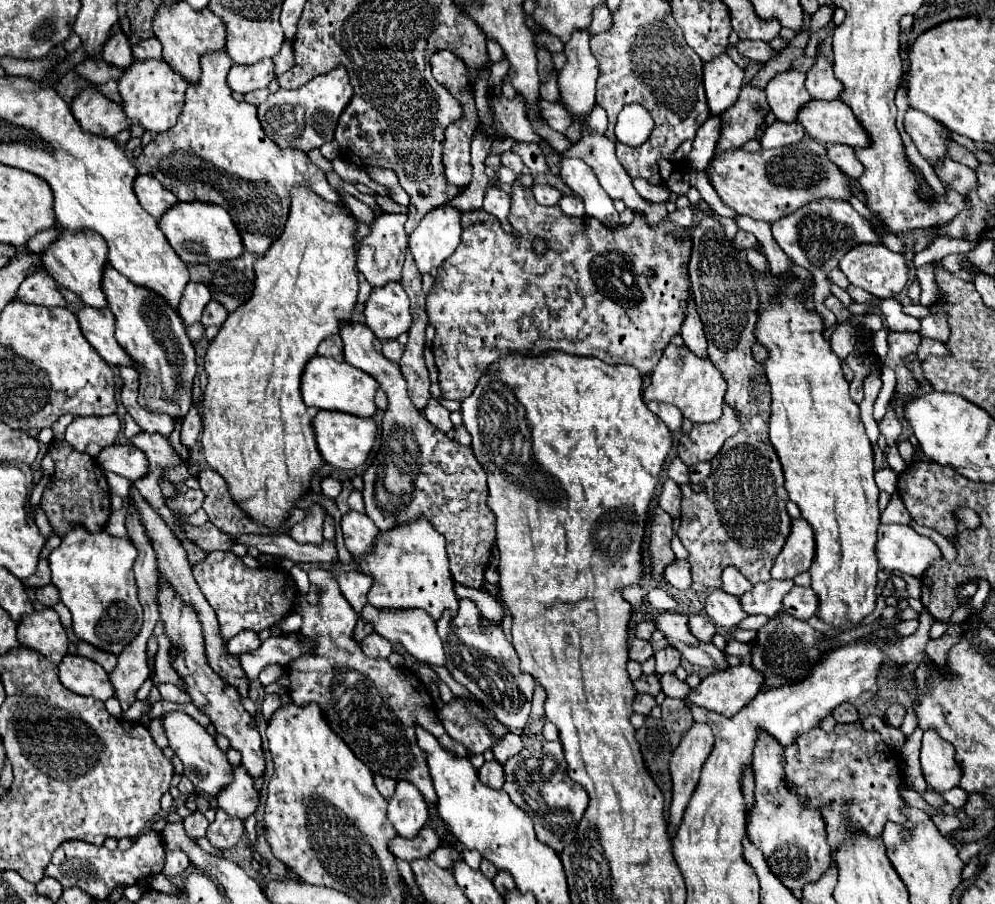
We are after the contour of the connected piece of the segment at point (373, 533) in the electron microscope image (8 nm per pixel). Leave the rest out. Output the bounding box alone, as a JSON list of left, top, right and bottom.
[341,511,379,559]

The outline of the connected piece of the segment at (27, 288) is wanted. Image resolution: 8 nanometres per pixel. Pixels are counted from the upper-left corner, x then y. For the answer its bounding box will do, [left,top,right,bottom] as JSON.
[17,271,65,307]

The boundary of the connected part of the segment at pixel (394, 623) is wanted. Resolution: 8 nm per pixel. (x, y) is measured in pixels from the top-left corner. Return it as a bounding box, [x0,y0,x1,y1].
[361,603,445,667]

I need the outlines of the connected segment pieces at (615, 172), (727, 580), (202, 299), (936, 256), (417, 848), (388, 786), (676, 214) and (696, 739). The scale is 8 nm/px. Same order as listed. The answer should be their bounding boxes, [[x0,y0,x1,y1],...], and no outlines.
[[563,129,667,227],[721,567,753,597],[177,281,211,327],[913,237,979,267],[389,825,441,861],[375,775,395,799],[669,207,693,229],[667,723,713,839]]

